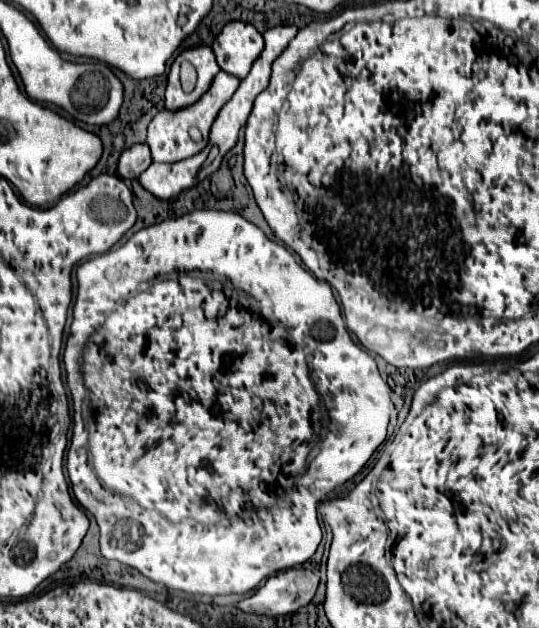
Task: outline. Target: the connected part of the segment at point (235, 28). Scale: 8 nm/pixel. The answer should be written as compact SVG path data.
M230 22L218 34L214 46L218 66L226 72L244 80L264 50L262 34L246 22Z

